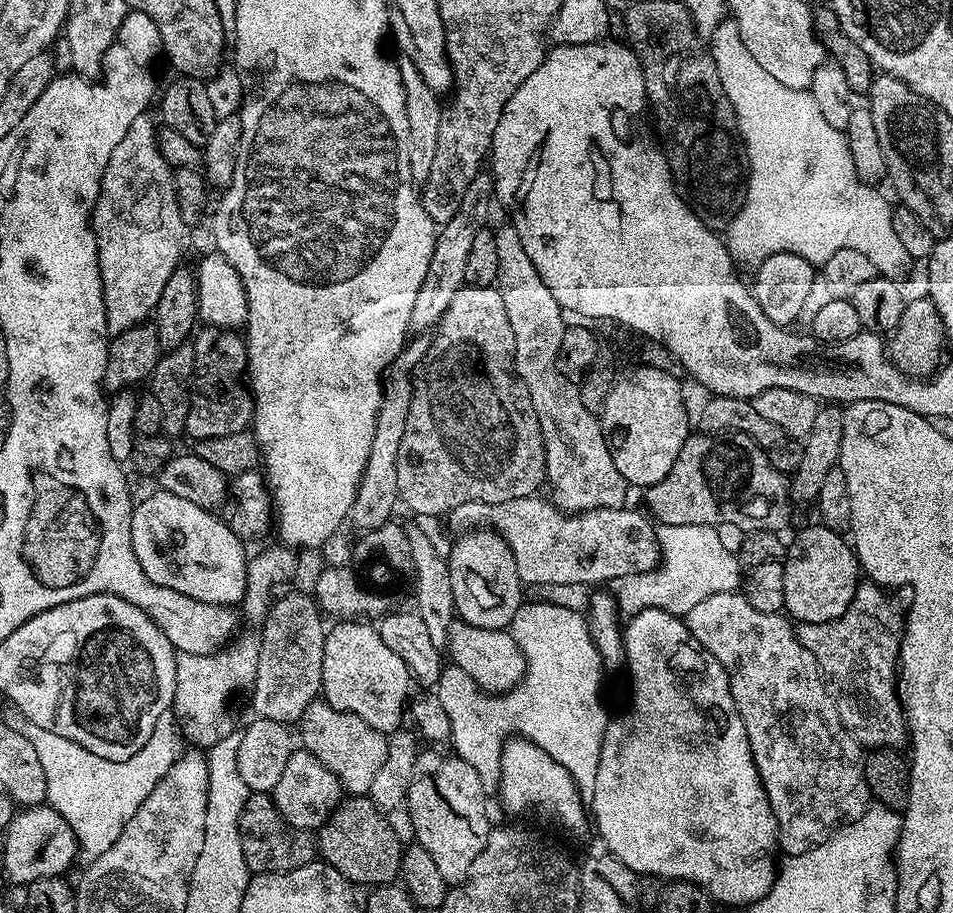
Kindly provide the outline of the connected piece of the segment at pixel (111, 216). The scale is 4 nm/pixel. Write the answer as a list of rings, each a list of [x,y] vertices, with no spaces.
[[[145,114],[134,118],[126,138],[114,146],[110,162],[102,174],[100,193],[92,211],[92,229],[98,242],[98,266],[102,274],[102,290],[106,306],[109,333],[124,332],[136,324],[143,324],[155,313],[158,298],[175,268],[181,267],[184,251],[192,240],[193,229],[182,218],[174,190],[174,169],[162,153],[158,143],[158,124]]]

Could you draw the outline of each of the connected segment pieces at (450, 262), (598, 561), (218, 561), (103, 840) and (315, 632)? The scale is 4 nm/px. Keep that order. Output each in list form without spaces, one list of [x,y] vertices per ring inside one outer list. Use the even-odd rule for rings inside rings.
[[[482,170],[466,188],[457,213],[454,214],[453,218],[450,218],[450,222],[439,227],[429,269],[426,270],[421,289],[418,290],[417,300],[414,301],[413,313],[411,314],[411,331],[422,334],[438,325],[449,308],[450,302],[454,300],[454,294],[465,285],[467,255],[470,254],[475,235],[489,223],[487,220],[494,193],[495,181],[491,173]]]
[[[533,494],[497,504],[466,502],[447,513],[446,521],[456,534],[480,530],[485,526],[497,532],[506,546],[510,546],[514,566],[518,566],[518,574],[525,585],[604,586],[607,580],[615,582],[626,576],[651,572],[660,563],[657,529],[652,529],[653,521],[641,512],[625,506],[569,514],[556,507],[551,499],[544,497],[543,500],[540,494]]]
[[[163,490],[155,491],[132,510],[132,545],[146,578],[198,602],[239,605],[248,591],[245,541],[237,537],[227,523],[220,528],[220,536],[212,536],[212,532],[208,532],[208,524],[212,524],[212,520],[208,520],[211,511],[196,512],[196,505],[186,498]],[[187,524],[200,524],[204,532],[200,532],[200,536],[196,536],[196,532],[188,536],[184,532]],[[204,536],[208,536],[208,544],[200,544]],[[196,548],[208,548],[208,552],[200,552],[200,560],[196,560]]]
[[[8,710],[2,720],[28,739],[34,750],[38,750],[42,770],[46,770],[47,803],[73,827],[79,844],[79,855],[88,856],[87,859],[93,861],[106,854],[106,850],[118,842],[116,816],[134,818],[138,806],[146,801],[144,764],[136,760],[136,768],[128,772],[125,760],[98,758],[98,754],[90,754],[90,750],[78,746],[78,742],[70,742],[70,738],[54,734],[54,730],[42,730],[42,726],[34,726],[34,722],[15,710]]]
[[[290,592],[282,598],[277,597],[263,621],[258,674],[251,689],[254,714],[259,719],[297,723],[306,706],[321,693],[322,657],[327,631],[320,618],[322,612],[317,601],[309,596],[302,592]]]

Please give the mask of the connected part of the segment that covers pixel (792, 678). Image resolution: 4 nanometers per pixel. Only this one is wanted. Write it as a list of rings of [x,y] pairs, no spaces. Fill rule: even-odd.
[[[734,591],[726,594],[710,594],[710,598],[705,598],[703,602],[698,602],[698,606],[694,606],[694,610],[688,612],[686,623],[690,634],[694,634],[694,638],[698,638],[698,642],[702,642],[705,650],[710,654],[714,654],[714,658],[718,658],[718,662],[726,670],[732,697],[738,706],[738,714],[742,718],[742,726],[746,726],[746,738],[750,742],[754,766],[758,770],[760,781],[766,790],[766,798],[770,802],[770,810],[774,810],[774,818],[776,819],[778,834],[780,835],[778,841],[779,851],[784,856],[806,854],[814,846],[825,844],[845,824],[862,818],[862,814],[870,803],[870,793],[864,777],[865,753],[862,751],[862,745],[842,726],[833,693],[830,691],[829,685],[821,673],[814,654],[810,650],[806,650],[806,646],[802,646],[793,621],[784,614],[766,614],[762,610],[754,610],[754,606],[750,606],[750,602],[743,594],[739,591]]]

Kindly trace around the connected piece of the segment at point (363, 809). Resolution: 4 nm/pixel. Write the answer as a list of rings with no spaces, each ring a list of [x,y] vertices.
[[[349,795],[341,799],[340,805],[330,814],[330,818],[318,829],[318,856],[323,863],[334,866],[342,878],[346,878],[349,884],[361,886],[375,886],[378,884],[391,884],[400,874],[400,857],[402,855],[402,843],[400,836],[392,829],[392,824],[387,820],[381,808],[370,799],[369,795]]]

